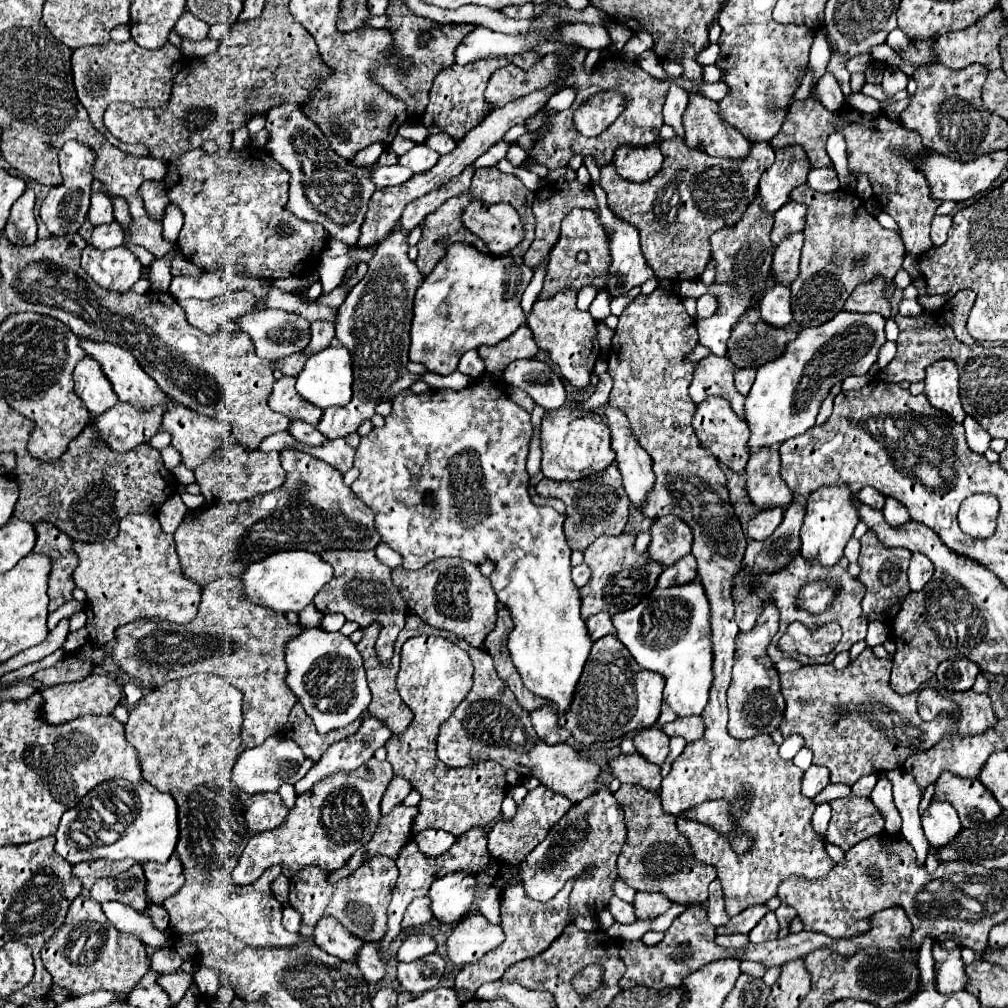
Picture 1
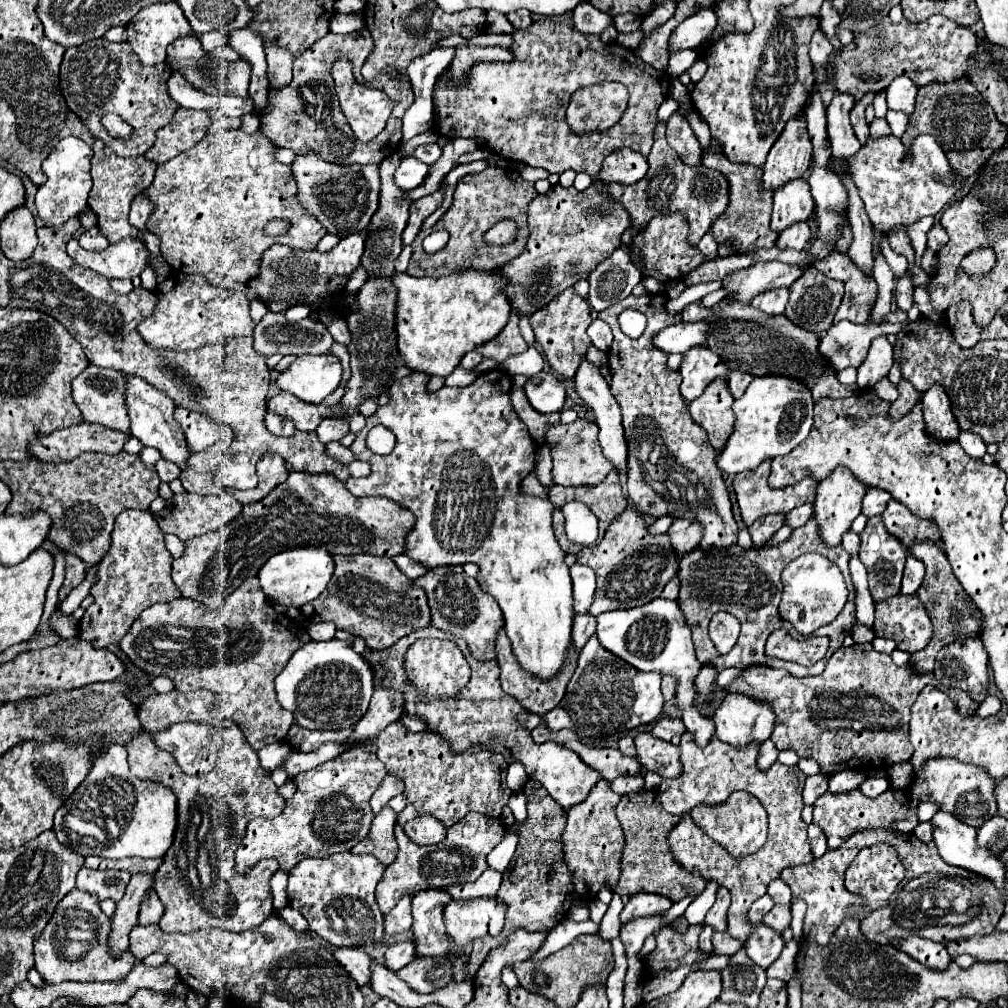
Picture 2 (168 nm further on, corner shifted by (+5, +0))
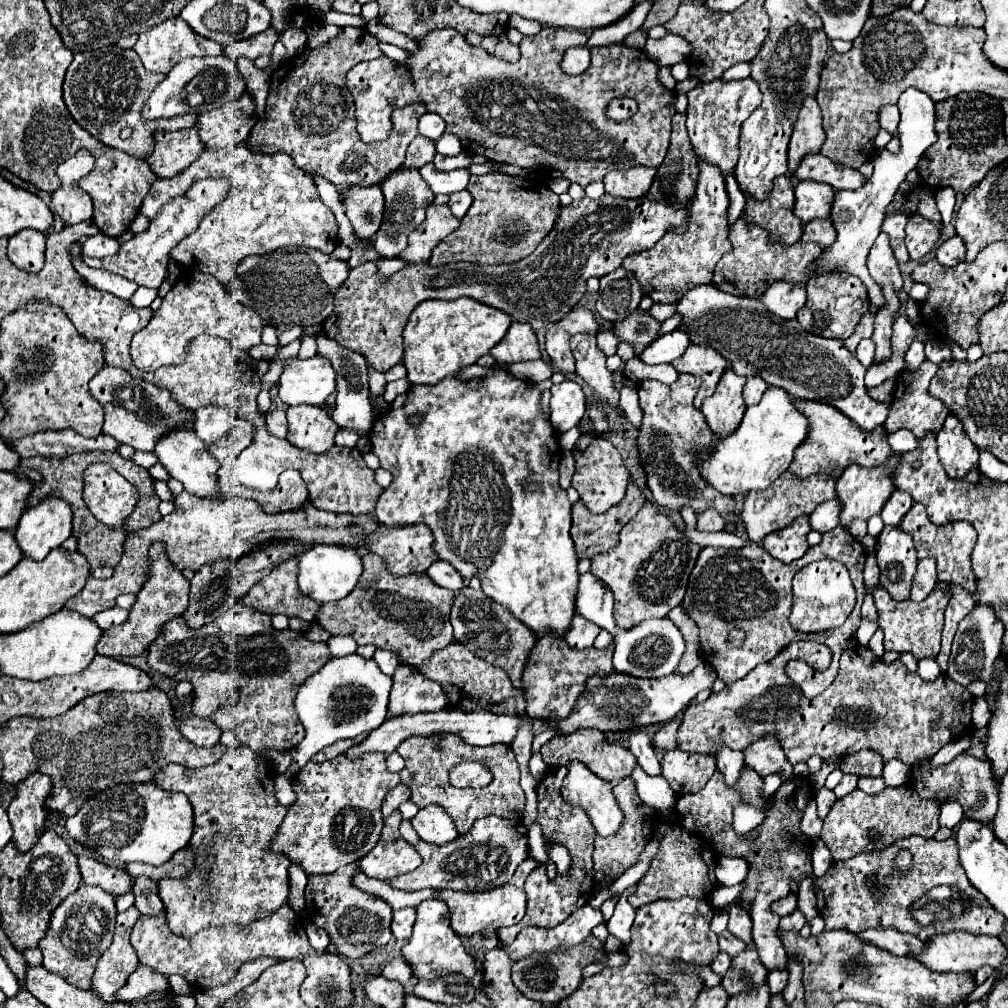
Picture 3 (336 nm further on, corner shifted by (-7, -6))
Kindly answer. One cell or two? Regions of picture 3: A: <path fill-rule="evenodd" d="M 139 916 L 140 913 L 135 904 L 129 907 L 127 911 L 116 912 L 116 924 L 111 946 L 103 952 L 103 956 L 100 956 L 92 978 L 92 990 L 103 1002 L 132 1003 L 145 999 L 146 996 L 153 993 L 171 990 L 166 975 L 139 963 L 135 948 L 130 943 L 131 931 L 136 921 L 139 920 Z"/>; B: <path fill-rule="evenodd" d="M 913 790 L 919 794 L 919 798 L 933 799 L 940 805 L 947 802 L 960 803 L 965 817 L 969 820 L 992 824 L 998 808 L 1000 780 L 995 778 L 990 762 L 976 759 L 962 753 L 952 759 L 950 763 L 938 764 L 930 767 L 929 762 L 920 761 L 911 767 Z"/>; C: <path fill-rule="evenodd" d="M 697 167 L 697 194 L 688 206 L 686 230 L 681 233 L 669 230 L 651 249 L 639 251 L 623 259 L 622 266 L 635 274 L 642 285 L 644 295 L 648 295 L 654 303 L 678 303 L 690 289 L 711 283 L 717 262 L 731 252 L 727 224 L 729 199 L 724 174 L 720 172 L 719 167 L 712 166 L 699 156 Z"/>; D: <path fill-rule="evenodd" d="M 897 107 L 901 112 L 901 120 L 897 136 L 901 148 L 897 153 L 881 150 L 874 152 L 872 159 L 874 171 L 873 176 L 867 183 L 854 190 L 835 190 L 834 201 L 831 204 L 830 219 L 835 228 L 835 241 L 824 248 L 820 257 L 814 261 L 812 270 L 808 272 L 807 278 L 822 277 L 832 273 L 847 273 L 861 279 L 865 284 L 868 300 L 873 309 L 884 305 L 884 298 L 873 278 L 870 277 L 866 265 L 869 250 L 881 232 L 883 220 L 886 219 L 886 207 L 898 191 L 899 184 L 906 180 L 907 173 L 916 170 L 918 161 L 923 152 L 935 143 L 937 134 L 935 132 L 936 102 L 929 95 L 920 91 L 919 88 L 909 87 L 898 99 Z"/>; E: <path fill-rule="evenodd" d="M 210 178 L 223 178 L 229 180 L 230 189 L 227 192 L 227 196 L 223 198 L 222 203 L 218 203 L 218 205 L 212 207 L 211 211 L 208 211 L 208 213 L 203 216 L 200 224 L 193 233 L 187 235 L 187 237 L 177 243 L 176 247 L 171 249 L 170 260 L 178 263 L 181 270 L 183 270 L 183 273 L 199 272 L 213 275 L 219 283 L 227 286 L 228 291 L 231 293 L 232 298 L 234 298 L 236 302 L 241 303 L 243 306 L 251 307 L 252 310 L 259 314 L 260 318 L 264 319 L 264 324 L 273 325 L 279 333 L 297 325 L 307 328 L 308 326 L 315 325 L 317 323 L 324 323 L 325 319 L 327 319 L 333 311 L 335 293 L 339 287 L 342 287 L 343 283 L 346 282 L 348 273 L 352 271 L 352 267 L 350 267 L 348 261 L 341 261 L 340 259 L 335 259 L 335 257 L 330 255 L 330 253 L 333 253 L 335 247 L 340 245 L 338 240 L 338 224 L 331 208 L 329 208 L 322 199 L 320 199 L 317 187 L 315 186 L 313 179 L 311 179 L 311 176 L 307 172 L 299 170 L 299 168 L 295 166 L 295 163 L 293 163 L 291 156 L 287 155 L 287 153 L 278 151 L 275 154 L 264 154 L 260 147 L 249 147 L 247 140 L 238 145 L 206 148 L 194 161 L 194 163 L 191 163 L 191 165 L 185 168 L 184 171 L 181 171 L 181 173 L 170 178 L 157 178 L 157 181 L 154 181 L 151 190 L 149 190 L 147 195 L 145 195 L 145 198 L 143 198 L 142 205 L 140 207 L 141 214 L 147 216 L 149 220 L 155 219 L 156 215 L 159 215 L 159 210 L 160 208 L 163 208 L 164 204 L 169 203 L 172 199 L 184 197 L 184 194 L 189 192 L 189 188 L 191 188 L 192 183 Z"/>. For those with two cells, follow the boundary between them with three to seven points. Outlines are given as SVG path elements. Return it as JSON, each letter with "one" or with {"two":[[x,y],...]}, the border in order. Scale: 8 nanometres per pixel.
{"A":{"two":[[139,963],[126,978],[126,981],[113,994],[116,1001]]},"B":"one","C":"one","D":"one","E":{"two":[[329,254],[302,245],[286,245],[265,254],[249,255],[234,269],[227,286]]}}

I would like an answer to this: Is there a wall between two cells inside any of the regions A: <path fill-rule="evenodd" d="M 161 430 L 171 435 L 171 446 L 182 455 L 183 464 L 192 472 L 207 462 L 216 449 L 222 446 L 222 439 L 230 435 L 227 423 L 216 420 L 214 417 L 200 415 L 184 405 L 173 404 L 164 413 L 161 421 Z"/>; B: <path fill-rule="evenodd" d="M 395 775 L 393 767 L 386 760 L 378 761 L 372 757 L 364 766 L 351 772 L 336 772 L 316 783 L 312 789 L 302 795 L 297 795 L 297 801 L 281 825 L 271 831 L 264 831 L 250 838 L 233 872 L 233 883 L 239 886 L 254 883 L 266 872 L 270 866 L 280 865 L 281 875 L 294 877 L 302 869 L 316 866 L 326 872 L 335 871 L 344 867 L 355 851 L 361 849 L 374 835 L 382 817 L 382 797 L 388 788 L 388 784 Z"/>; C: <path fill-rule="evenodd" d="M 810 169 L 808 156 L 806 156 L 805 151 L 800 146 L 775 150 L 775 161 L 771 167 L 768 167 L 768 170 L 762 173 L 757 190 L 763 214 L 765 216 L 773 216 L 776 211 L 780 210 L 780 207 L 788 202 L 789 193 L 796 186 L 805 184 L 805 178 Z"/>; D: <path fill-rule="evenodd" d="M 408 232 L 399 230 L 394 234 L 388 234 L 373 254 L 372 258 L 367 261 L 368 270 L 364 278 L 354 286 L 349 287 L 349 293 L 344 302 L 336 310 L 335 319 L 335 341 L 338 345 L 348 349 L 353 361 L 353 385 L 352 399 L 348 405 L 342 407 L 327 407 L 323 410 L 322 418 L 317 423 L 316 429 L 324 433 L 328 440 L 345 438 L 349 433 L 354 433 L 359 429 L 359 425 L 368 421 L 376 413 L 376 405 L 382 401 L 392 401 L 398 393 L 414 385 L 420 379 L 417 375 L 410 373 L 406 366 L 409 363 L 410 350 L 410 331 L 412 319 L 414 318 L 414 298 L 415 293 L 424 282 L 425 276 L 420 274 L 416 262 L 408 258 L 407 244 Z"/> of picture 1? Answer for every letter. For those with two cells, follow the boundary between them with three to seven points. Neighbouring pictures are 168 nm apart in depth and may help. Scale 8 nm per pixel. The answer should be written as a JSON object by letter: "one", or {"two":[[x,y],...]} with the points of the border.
{"A":"one","B":"one","C":"one","D":"one"}

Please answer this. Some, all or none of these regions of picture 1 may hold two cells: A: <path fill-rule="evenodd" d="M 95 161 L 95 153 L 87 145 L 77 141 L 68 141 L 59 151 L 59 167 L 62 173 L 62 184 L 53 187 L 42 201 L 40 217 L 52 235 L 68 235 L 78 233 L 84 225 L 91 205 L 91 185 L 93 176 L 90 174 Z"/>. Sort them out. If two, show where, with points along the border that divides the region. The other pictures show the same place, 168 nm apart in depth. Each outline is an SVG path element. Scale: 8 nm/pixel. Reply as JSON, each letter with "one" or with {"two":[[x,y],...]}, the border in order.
{"A":"one"}

